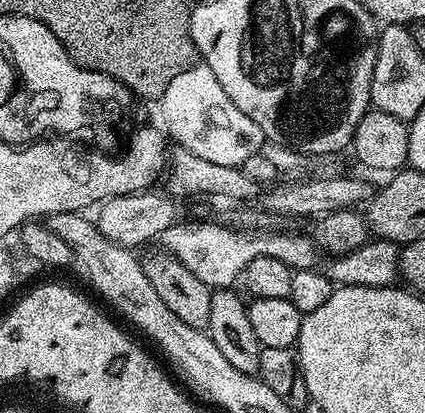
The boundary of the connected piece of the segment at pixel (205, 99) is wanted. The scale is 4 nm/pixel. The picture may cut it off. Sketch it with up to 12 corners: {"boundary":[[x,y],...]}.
{"boundary":[[191,65],[158,105],[179,148],[238,167],[266,142],[214,71]]}

